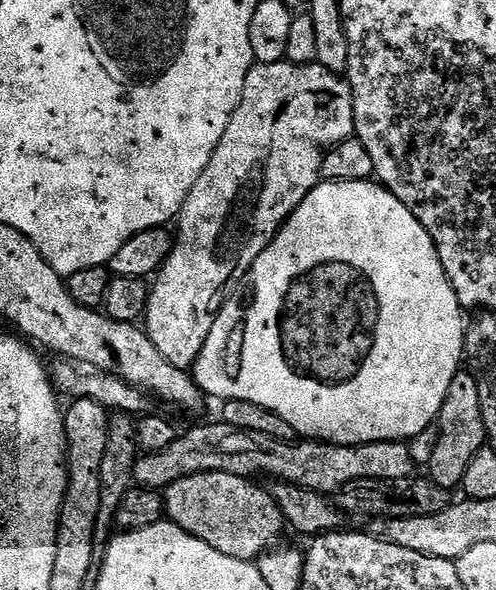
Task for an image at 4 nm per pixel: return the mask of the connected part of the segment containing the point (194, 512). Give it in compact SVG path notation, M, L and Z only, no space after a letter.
M207 472L175 480L175 484L163 491L163 506L168 521L183 528L188 534L195 535L199 540L211 544L211 548L215 548L215 552L223 552L223 556L235 556L235 560L253 562L276 547L282 541L281 533L287 530L286 518L277 507L272 493L268 489L256 486L255 483L256 481L227 472Z

